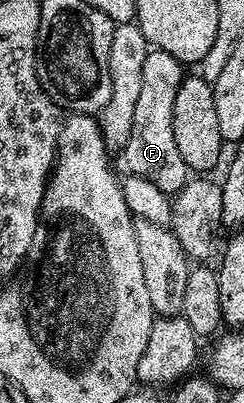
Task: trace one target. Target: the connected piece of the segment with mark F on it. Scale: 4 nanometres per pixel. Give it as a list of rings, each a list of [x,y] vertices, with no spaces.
[[[151,49],[144,60],[144,80],[140,84],[140,101],[136,103],[136,120],[134,134],[128,140],[124,151],[126,170],[136,176],[144,176],[144,180],[152,180],[156,188],[165,194],[174,196],[184,189],[188,181],[188,168],[184,160],[180,160],[180,151],[176,149],[176,136],[172,136],[172,108],[176,108],[176,88],[180,88],[184,77],[183,63],[176,60],[176,56],[168,56],[168,52]]]

